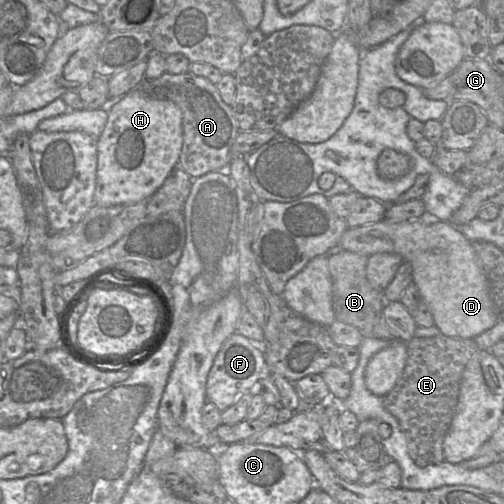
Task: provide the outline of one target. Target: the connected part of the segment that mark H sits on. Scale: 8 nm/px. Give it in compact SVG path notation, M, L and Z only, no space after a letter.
M133 89L111 103L108 121L97 144L94 205L109 207L148 200L178 166L183 145L182 112L172 101L152 99L139 89Z

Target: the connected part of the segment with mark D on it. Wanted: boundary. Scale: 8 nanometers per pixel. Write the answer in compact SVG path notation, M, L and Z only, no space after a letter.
M385 219L359 226L347 228L342 234L339 245L345 251L371 256L376 253L400 254L413 267L413 283L428 305L434 320L444 336L462 339L474 339L481 333L492 328L499 320L499 315L492 299L490 284L482 268L472 242L460 232L458 227L447 221L426 224L422 219L392 223Z

